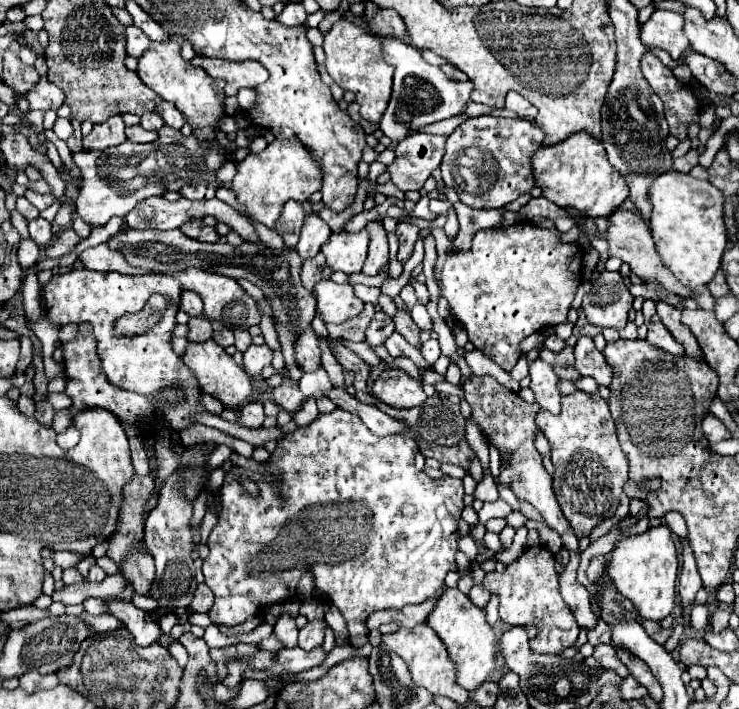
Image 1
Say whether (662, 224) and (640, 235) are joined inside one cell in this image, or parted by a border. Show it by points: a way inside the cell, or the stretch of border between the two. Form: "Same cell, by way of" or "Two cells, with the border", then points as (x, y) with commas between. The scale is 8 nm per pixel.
Two cells, with the border (649, 224), (663, 266), (667, 267), (667, 270), (670, 270), (671, 274), (674, 274), (674, 277), (682, 285), (685, 285), (692, 291)

